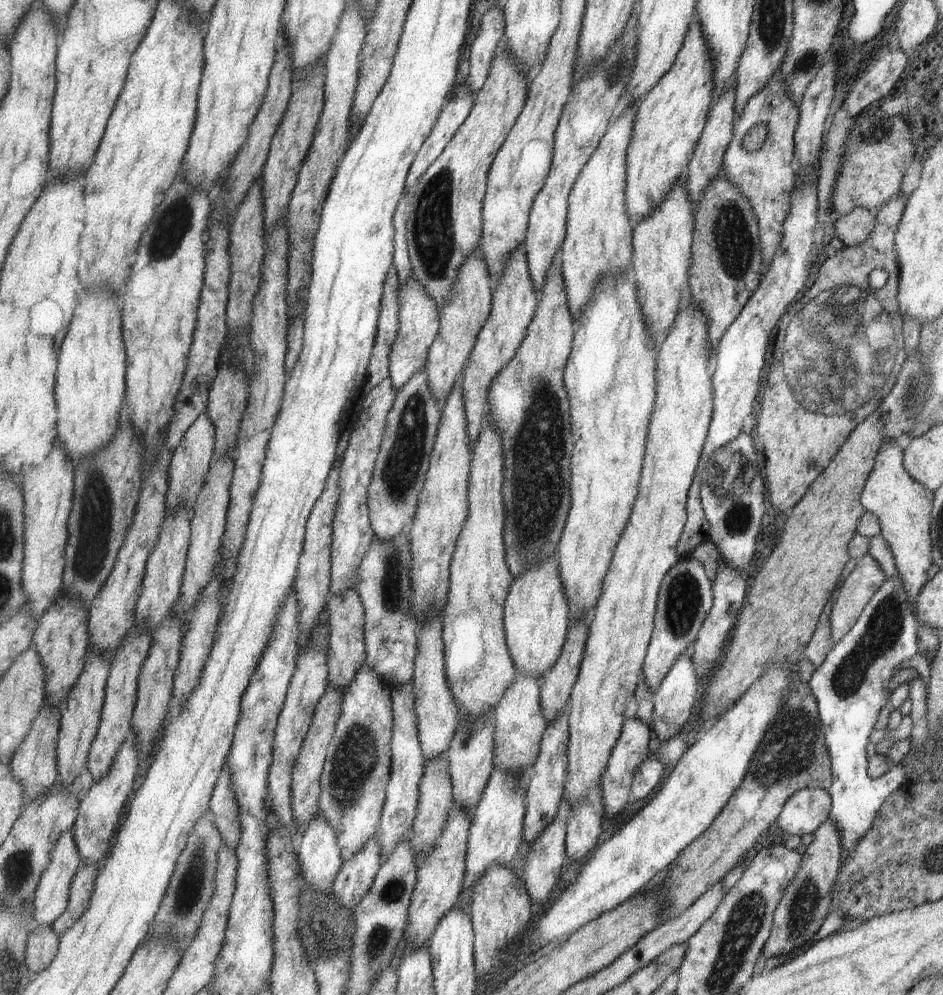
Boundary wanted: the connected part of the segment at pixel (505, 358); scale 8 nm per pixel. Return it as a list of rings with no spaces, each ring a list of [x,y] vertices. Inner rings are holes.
[[[522,245],[509,257],[502,277],[494,287],[494,302],[490,318],[479,333],[478,343],[464,369],[463,396],[465,397],[470,444],[472,448],[481,436],[489,413],[490,386],[494,378],[515,358],[526,339],[530,324],[538,311],[541,293],[530,275],[526,250]]]

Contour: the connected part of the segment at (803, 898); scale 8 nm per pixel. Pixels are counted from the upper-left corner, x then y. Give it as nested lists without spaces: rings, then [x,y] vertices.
[[[827,820],[822,825],[819,825],[819,828],[816,828],[812,832],[812,841],[809,845],[806,846],[805,852],[800,858],[800,867],[798,870],[798,874],[795,875],[795,878],[787,885],[787,888],[783,891],[781,900],[777,903],[776,909],[774,910],[774,913],[772,914],[772,927],[770,928],[770,933],[768,934],[767,940],[766,940],[766,946],[763,947],[763,958],[771,959],[772,957],[781,957],[782,955],[787,958],[788,955],[793,955],[795,952],[797,952],[797,949],[803,946],[810,938],[819,930],[820,924],[822,923],[822,920],[825,918],[825,915],[828,913],[828,906],[830,905],[830,893],[832,892],[832,888],[836,879],[836,874],[838,873],[838,870],[840,869],[840,844],[839,844],[839,837],[838,832],[835,830],[834,825],[831,821]]]

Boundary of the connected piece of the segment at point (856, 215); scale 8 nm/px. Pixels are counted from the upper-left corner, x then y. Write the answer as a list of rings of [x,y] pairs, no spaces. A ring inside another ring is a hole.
[[[857,207],[847,214],[833,219],[834,236],[847,247],[861,244],[869,236],[874,225],[874,216],[866,208]]]

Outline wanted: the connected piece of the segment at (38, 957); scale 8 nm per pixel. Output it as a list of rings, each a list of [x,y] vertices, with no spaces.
[[[35,925],[30,932],[26,948],[26,963],[34,976],[47,970],[60,949],[60,936],[53,926]]]

